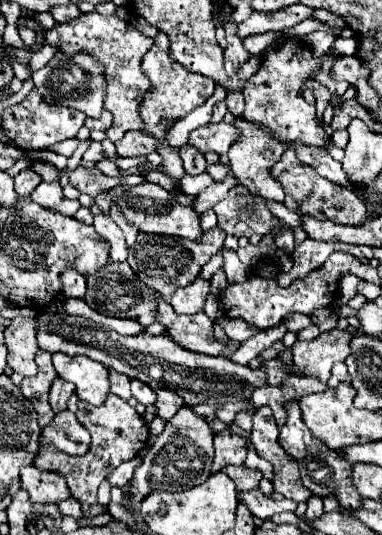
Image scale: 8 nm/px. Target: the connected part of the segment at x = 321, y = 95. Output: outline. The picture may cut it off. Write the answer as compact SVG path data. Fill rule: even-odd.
M307 81L306 83L304 83L302 86L302 90L306 90L309 87L314 88L313 93L316 99L316 118L323 129L326 131L326 133L331 136L333 133L333 129L323 121L323 112L328 106L328 102L331 96L330 91L321 84L312 84L312 81Z

